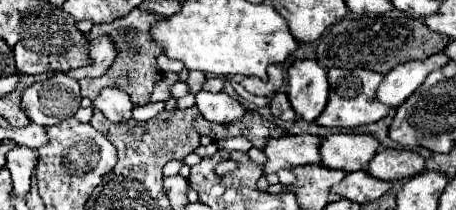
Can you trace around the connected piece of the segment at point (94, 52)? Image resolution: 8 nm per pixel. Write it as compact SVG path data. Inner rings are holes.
M104 35L104 37L96 37L94 41L90 41L90 59L94 61L88 67L82 69L74 69L74 73L68 73L74 79L82 79L82 77L100 77L106 73L106 69L112 65L112 61L116 59L116 43Z

